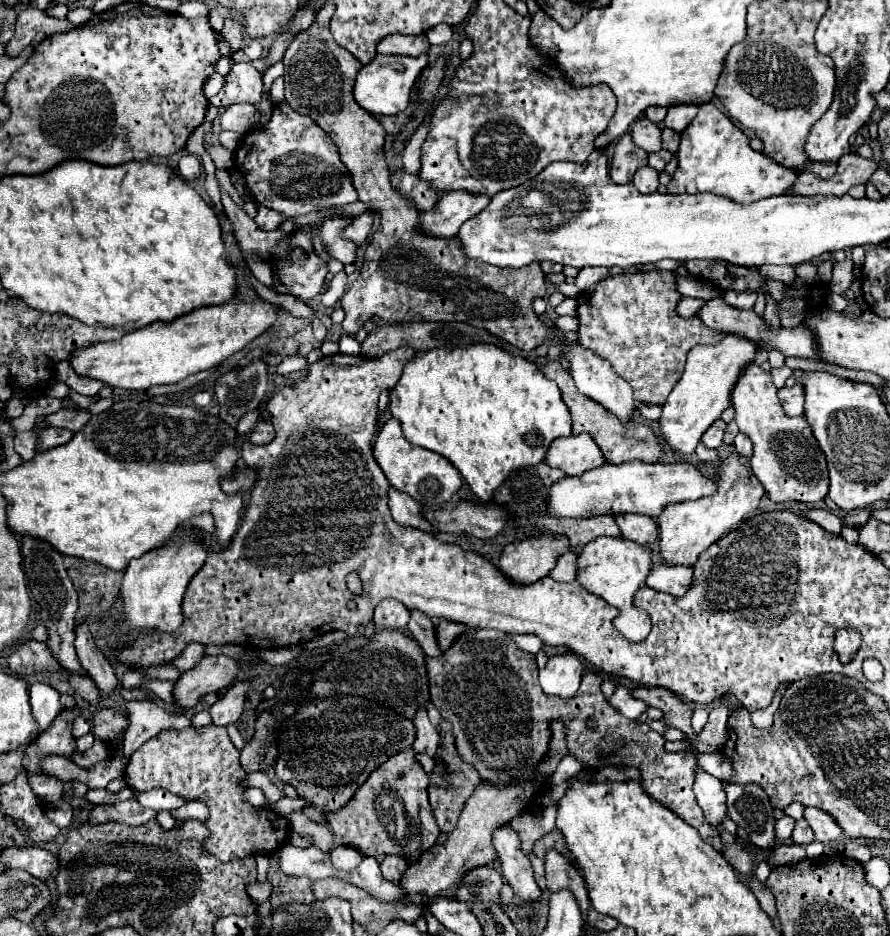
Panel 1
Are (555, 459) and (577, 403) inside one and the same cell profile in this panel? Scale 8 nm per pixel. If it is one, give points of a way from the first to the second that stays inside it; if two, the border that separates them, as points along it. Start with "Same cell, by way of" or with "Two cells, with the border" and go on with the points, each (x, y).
Two cells, with the border (573, 435), (588, 433), (600, 447), (607, 461)

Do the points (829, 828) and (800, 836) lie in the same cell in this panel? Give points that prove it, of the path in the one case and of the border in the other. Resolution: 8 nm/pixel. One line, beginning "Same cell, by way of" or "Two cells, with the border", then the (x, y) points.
Two cells, with the border (804, 819), (814, 829), (815, 841)

